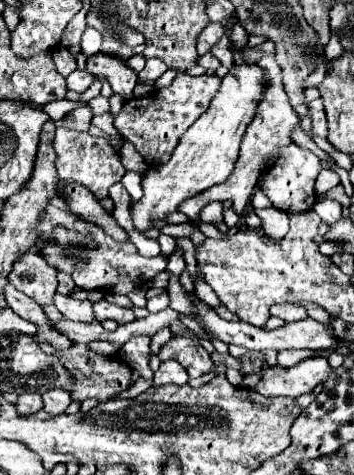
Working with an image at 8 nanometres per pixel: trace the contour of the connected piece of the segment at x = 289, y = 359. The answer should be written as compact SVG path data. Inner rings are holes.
M284 350L284 352L278 352L278 364L294 366L308 356L314 356L314 352L310 352L310 350Z

